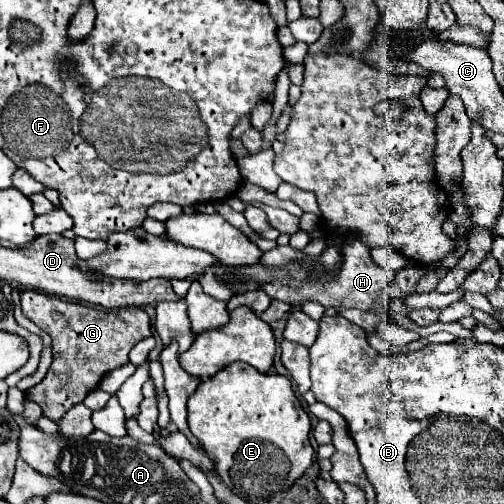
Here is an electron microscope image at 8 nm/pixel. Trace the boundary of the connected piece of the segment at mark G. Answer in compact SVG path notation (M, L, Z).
M32 289L22 291L20 301L22 313L52 337L54 361L46 377L26 391L26 397L38 403L44 415L54 421L62 419L68 413L68 409L72 409L76 403L82 403L84 397L100 385L106 373L128 363L130 349L140 339L152 335L150 317L142 309L102 311L62 301L56 295L46 295Z

